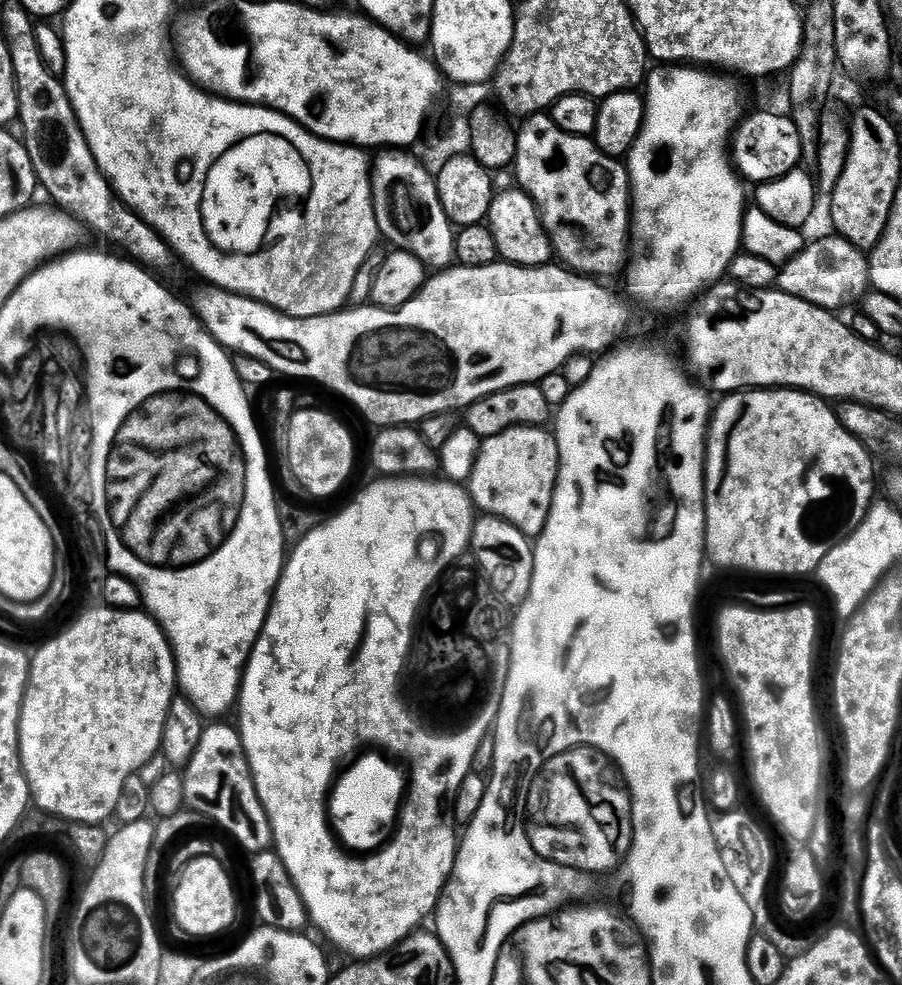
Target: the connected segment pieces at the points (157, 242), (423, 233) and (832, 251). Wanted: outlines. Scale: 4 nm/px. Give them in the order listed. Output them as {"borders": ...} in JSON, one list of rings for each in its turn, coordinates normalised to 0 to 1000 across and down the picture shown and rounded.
{"borders":[[[[25,7],[11,9],[4,16],[2,36],[9,40],[16,67],[22,113],[20,126],[27,129],[24,141],[31,147],[43,190],[58,198],[59,208],[84,220],[94,232],[103,231],[109,239],[130,248],[134,252],[130,253],[139,261],[165,274],[188,271],[193,265],[191,251],[153,216],[126,198],[120,182],[111,176],[70,80],[54,71],[42,51],[37,17]]],[[[430,152],[425,156],[418,157],[415,162],[415,174],[412,177],[412,204],[417,214],[417,224],[421,230],[422,241],[435,247],[436,253],[445,256],[459,258],[471,273],[475,274],[496,274],[502,271],[506,259],[506,236],[494,213],[490,213],[490,205],[486,197],[482,178],[470,169],[465,161],[461,162],[448,152]]],[[[930,238],[914,240],[891,251],[863,276],[864,295],[889,303],[908,313],[931,315],[955,304],[965,292],[965,264]]]]}

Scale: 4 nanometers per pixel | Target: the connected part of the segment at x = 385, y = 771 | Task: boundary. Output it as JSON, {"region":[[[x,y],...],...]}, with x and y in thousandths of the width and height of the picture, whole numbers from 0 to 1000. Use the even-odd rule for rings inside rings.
{"region":[[[421,485],[418,491],[409,493],[405,499],[399,499],[369,528],[360,527],[339,546],[335,546],[333,552],[323,557],[318,565],[315,581],[310,584],[310,592],[306,594],[306,600],[302,606],[302,615],[297,619],[297,626],[293,638],[288,641],[288,647],[279,656],[279,665],[276,666],[274,675],[268,683],[266,706],[264,708],[264,720],[266,719],[266,735],[264,742],[266,752],[271,755],[271,764],[275,768],[275,777],[279,783],[279,789],[286,802],[286,810],[295,822],[297,832],[302,836],[302,851],[304,864],[313,871],[330,908],[341,925],[343,935],[369,958],[378,962],[384,970],[390,971],[396,976],[410,975],[414,971],[424,971],[435,965],[451,950],[467,941],[470,933],[482,927],[492,908],[492,901],[502,892],[506,883],[506,866],[508,864],[508,834],[506,831],[506,807],[510,805],[512,794],[519,784],[525,780],[525,765],[532,752],[533,740],[520,741],[507,752],[492,750],[483,751],[483,759],[479,759],[481,768],[477,768],[477,780],[466,782],[468,788],[475,788],[475,792],[459,792],[459,770],[452,762],[443,763],[430,755],[421,755],[421,751],[402,751],[400,755],[394,755],[390,763],[375,770],[375,757],[381,755],[384,739],[392,737],[392,729],[404,727],[404,723],[419,723],[424,719],[437,719],[439,705],[437,696],[443,683],[450,680],[455,670],[455,658],[459,656],[452,639],[456,635],[457,623],[460,621],[467,601],[475,601],[475,592],[479,591],[479,585],[497,573],[497,569],[509,566],[520,559],[523,550],[523,533],[525,531],[525,513],[523,505],[509,490],[498,489],[487,485]],[[387,780],[387,784],[378,790],[365,804],[353,804],[353,796],[366,796],[366,785],[371,782]],[[348,808],[364,808],[361,816],[355,816],[355,824],[361,824],[359,839],[357,832],[348,830]]]}

